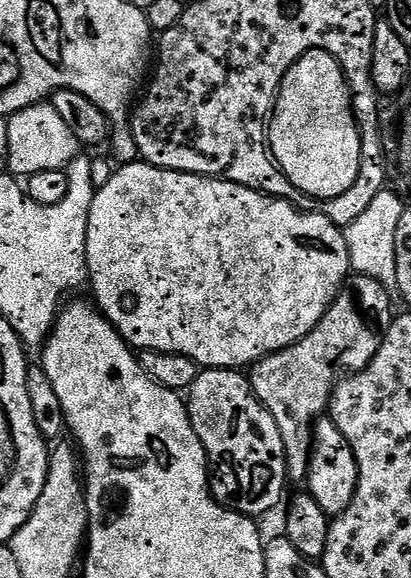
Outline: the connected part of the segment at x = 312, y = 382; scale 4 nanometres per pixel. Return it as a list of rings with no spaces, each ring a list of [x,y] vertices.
[[[350,275],[341,285],[332,306],[305,337],[275,354],[263,357],[248,369],[247,379],[257,395],[257,400],[269,411],[271,418],[275,418],[279,426],[279,434],[285,447],[285,470],[290,481],[304,481],[308,477],[309,454],[313,442],[311,425],[326,415],[329,398],[333,395],[333,387],[337,381],[354,372],[362,372],[371,362],[371,358],[375,358],[382,336],[395,319],[395,312],[389,309],[389,292],[390,289],[375,278]]]

